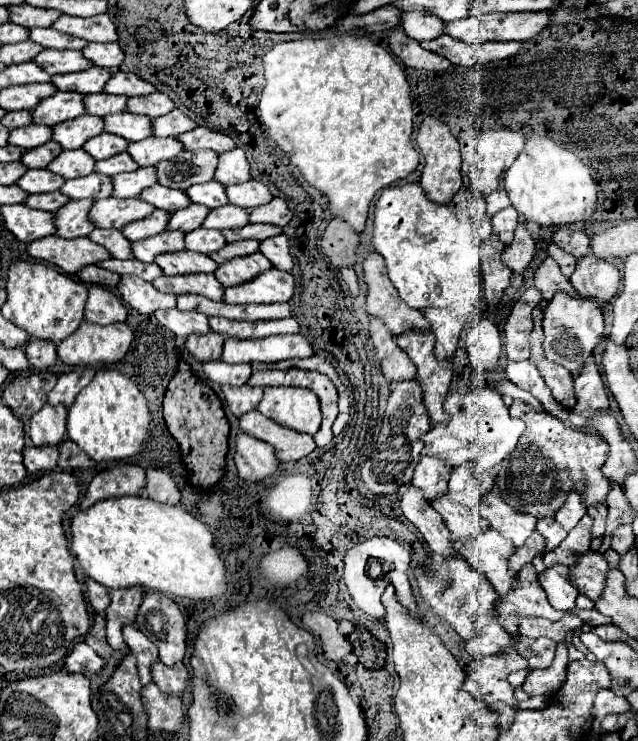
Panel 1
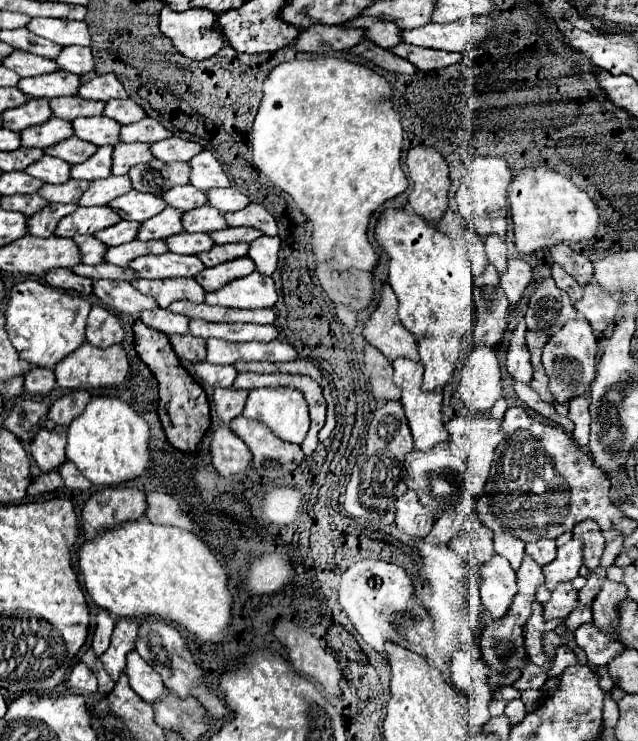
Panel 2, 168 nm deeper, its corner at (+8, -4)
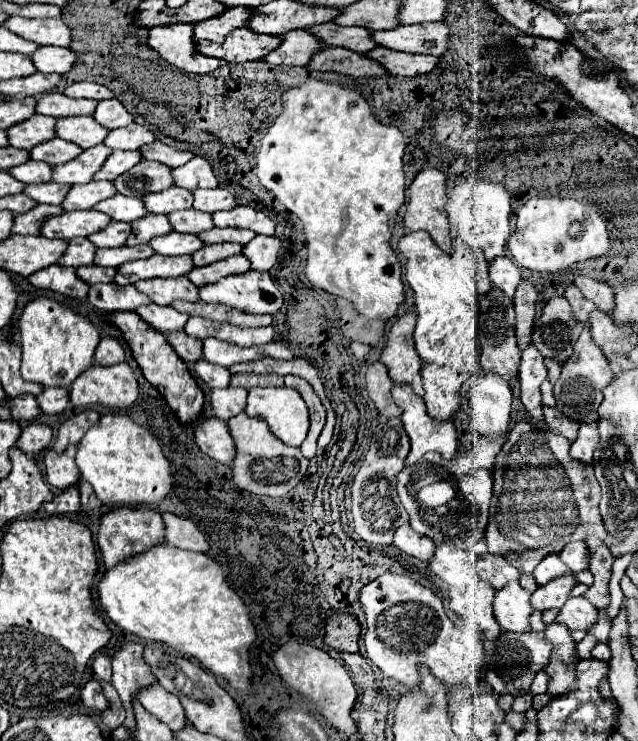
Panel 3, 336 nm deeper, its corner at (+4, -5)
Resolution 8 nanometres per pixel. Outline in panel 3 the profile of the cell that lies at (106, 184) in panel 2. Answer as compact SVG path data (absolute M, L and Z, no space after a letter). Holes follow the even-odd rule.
M92 181L88 185L74 185L68 193L68 199L62 203L66 211L92 209L96 203L114 197L118 191L112 181Z

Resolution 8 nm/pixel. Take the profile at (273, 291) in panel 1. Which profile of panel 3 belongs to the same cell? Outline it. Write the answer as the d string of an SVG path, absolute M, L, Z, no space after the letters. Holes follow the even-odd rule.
M246 271L240 275L224 277L214 285L200 289L204 303L222 303L248 313L276 313L282 307L282 295L272 281L270 273Z

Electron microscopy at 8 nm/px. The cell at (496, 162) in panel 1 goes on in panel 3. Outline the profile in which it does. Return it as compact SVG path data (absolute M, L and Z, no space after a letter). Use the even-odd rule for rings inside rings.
M482 181L474 183L472 197L468 199L468 207L460 209L458 215L458 235L472 249L482 249L486 261L492 261L498 255L506 253L506 241L510 237L510 193L502 183Z

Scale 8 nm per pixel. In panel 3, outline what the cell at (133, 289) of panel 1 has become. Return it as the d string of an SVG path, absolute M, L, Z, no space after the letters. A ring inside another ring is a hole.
M96 283L88 291L88 301L102 311L136 311L140 305L148 305L148 295L134 289L134 285L116 285L116 283Z

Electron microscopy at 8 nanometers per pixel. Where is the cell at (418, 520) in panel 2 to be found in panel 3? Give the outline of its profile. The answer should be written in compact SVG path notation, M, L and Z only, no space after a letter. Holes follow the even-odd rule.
M404 523L396 529L394 533L394 545L402 549L404 553L420 559L420 561L430 561L434 553L434 541L428 535L416 533L410 523Z

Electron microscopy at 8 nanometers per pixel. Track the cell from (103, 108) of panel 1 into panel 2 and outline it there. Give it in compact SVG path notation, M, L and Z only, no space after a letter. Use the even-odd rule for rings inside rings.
M60 96L50 100L52 114L56 118L72 122L78 116L100 116L104 110L104 102L94 102L94 100L84 100L78 96Z

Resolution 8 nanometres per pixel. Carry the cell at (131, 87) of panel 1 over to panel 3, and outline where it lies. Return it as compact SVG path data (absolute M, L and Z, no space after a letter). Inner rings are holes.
M74 83L70 87L64 89L64 95L68 97L84 97L84 99L96 99L96 101L102 101L102 99L112 99L114 93L106 87L106 85L100 85L100 83Z

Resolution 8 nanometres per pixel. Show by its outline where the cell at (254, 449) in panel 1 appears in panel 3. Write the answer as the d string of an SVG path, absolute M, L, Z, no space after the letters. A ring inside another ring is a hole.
M216 417L204 419L196 425L196 445L200 447L202 453L206 453L210 459L222 463L222 465L232 465L236 459L236 447L234 439L228 431L228 425Z

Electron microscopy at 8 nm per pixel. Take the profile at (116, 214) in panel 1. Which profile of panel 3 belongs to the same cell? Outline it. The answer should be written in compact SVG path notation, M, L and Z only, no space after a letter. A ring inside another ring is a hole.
M70 211L60 217L46 219L42 227L44 237L60 237L66 241L74 237L88 237L100 229L104 229L112 219L100 211Z

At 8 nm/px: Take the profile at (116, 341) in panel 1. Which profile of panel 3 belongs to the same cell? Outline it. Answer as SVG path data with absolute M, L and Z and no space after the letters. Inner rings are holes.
M126 361L102 367L92 363L70 387L70 405L88 409L92 405L130 407L138 399L138 381Z

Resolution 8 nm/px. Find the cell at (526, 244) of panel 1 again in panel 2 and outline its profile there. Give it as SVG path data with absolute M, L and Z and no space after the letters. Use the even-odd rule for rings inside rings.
M508 260L508 270L506 274L500 278L500 286L504 288L508 300L510 300L510 308L516 308L518 302L524 296L526 286L532 280L532 268L528 262L524 260Z

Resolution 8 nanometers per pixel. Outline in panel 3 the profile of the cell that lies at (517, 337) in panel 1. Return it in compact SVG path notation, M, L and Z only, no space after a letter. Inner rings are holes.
M530 343L522 351L522 361L518 369L518 379L520 379L520 391L522 391L522 403L526 411L542 421L542 401L540 401L540 385L546 379L546 367L542 361L540 351Z

